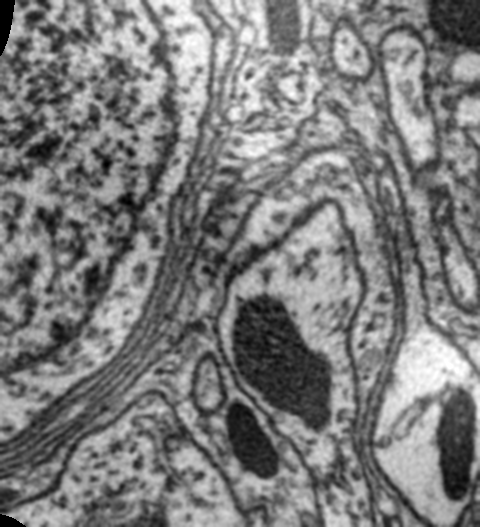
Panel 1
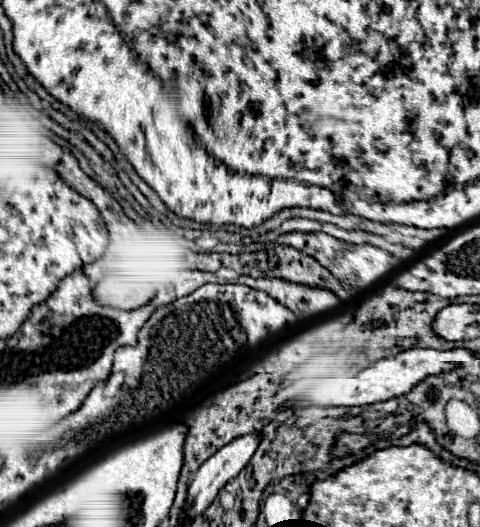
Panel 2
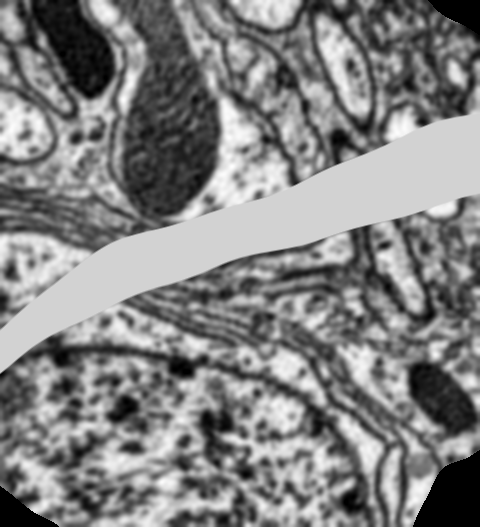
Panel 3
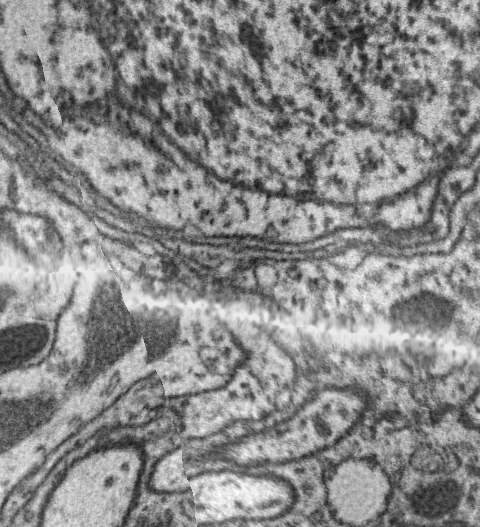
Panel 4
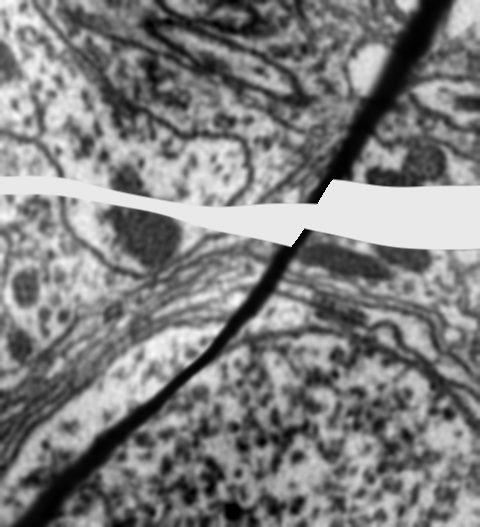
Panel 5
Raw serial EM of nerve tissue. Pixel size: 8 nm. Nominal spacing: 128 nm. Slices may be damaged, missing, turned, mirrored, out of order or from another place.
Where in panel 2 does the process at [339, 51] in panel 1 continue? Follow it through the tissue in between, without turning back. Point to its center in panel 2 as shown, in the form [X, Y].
[457, 323]

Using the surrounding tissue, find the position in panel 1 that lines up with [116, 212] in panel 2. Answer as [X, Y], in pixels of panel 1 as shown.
[136, 398]

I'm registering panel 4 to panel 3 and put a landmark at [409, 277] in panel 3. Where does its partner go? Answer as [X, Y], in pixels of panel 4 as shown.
[370, 401]

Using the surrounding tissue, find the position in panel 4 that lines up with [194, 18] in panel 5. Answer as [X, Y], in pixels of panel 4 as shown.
[167, 460]

